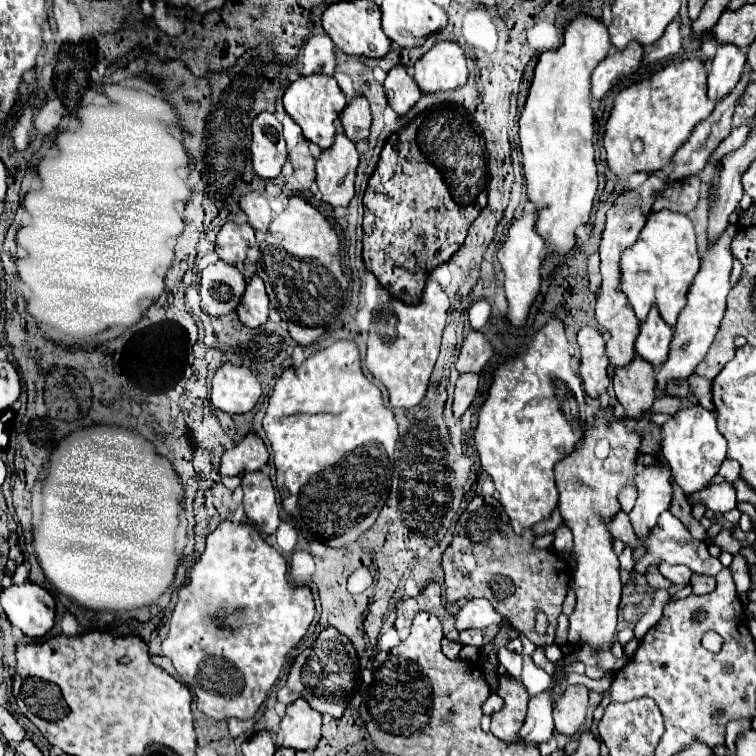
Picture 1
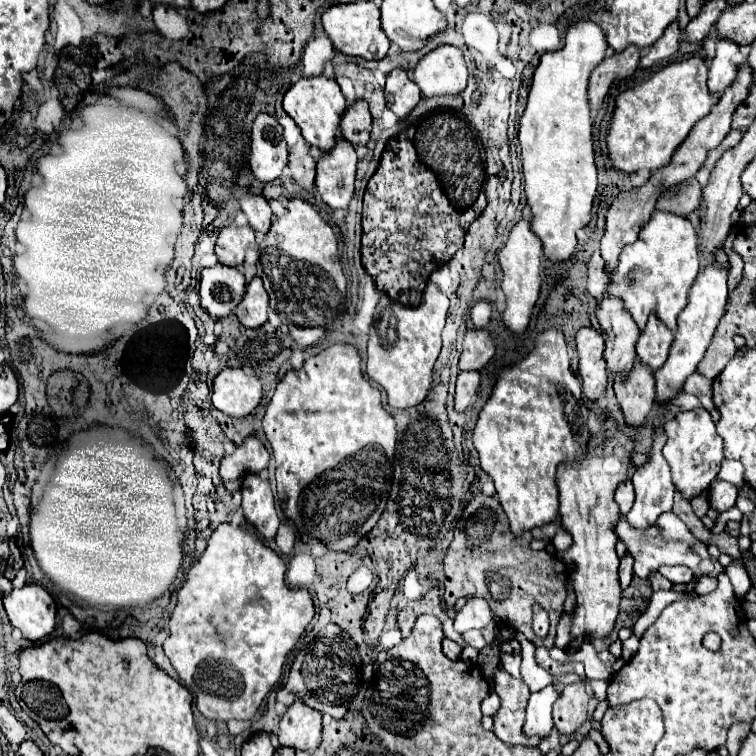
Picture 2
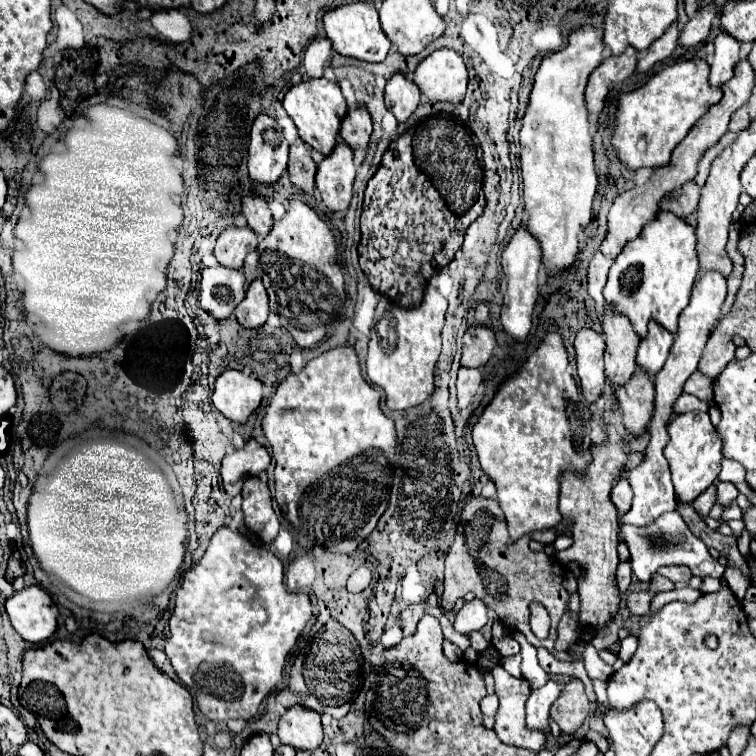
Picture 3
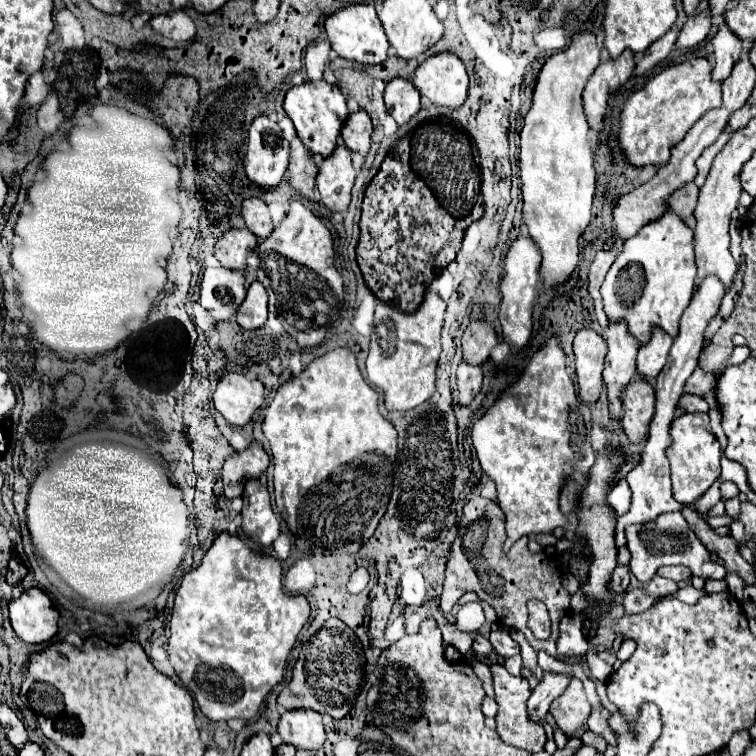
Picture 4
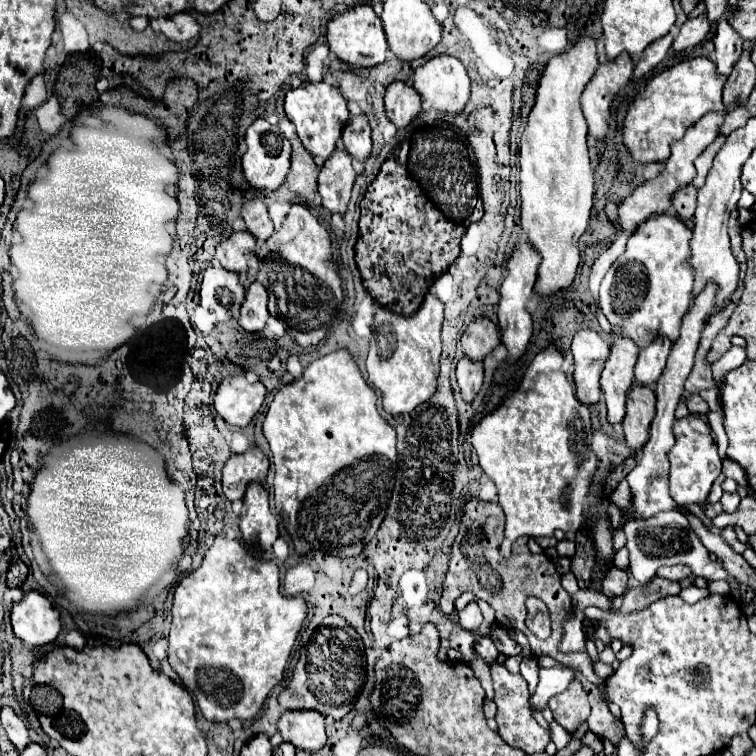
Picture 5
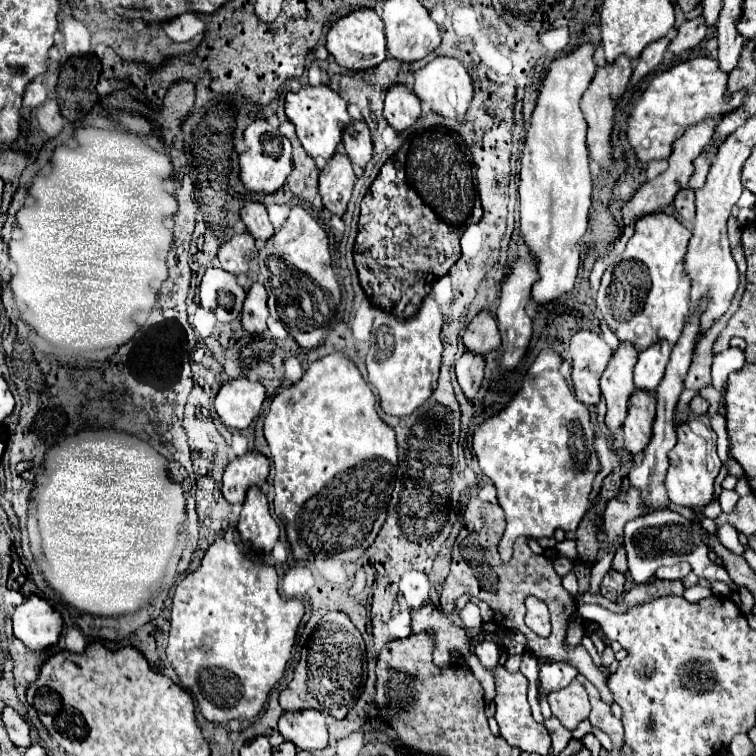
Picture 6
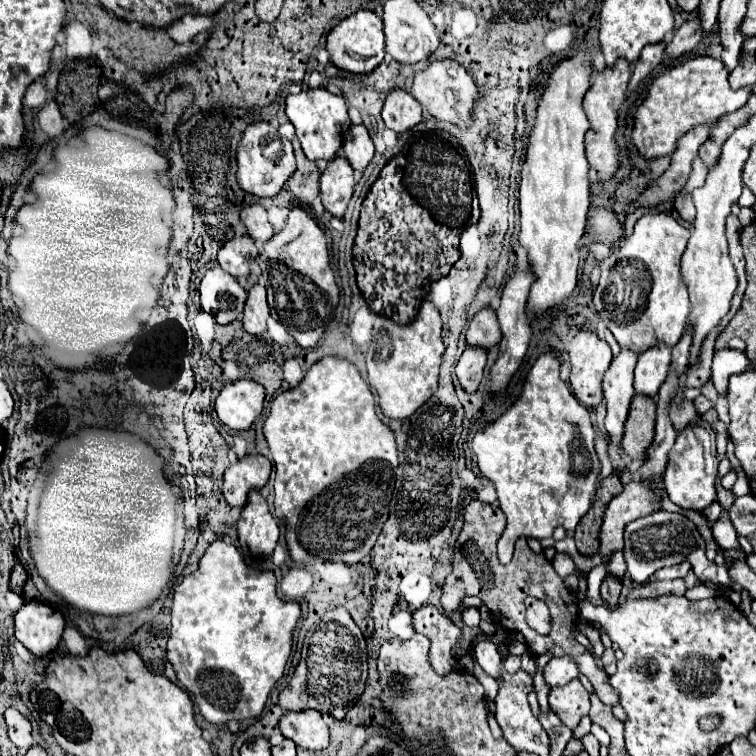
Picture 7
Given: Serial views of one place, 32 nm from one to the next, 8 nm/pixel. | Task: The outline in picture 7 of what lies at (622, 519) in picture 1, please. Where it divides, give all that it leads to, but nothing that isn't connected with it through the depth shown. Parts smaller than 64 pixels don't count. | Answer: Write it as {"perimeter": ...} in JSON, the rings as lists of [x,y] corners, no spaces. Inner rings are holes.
{"perimeter":[[[660,510],[660,512],[652,512],[644,518],[634,520],[632,524],[628,524],[628,528],[624,532],[624,556],[626,556],[628,574],[638,584],[646,584],[658,568],[674,566],[684,560],[688,560],[692,564],[692,570],[700,580],[730,584],[728,568],[718,566],[716,562],[710,562],[706,558],[706,542],[700,536],[696,524],[676,512]]]}

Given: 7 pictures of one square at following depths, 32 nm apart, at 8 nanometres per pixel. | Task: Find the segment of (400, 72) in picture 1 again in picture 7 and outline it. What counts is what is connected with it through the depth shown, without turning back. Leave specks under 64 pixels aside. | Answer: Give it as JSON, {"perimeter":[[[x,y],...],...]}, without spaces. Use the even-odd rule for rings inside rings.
{"perimeter":[[[394,88],[384,102],[382,118],[390,130],[402,134],[422,120],[422,108],[420,102],[410,96],[410,92],[404,88]]]}

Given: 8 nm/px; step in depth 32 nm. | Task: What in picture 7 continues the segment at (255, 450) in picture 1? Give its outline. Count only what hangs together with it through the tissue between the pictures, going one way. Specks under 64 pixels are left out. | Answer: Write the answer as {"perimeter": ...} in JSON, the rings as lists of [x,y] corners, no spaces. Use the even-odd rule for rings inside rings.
{"perimeter":[[[248,454],[228,466],[224,472],[224,498],[232,506],[244,506],[252,488],[262,488],[270,476],[270,460],[260,454]]]}

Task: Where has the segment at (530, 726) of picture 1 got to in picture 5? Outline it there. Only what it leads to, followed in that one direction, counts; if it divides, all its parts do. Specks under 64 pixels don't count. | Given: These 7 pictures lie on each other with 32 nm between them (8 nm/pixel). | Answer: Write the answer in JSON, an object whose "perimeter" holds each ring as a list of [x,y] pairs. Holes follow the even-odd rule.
{"perimeter":[[[566,666],[564,668],[540,668],[540,682],[538,682],[534,696],[530,698],[530,706],[544,712],[544,708],[548,706],[548,700],[564,692],[564,688],[568,688],[572,678],[574,678],[574,670]]]}

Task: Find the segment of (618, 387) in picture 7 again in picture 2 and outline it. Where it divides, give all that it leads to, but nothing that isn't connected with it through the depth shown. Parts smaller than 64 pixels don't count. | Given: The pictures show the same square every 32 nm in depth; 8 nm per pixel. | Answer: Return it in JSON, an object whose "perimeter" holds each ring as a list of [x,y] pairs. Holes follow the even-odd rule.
{"perimeter":[[[604,292],[604,298],[596,308],[596,318],[606,332],[604,358],[608,364],[608,372],[630,372],[636,360],[634,346],[640,336],[636,322],[632,320],[632,316],[628,316],[628,312],[624,312],[624,304],[620,304],[616,296],[608,296],[608,292]]]}

